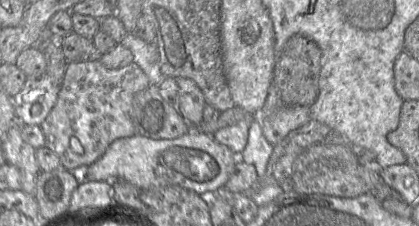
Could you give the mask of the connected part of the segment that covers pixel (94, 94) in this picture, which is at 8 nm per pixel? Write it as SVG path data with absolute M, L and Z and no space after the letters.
M99 60L67 63L56 105L40 125L46 139L46 147L58 155L62 167L69 171L93 164L112 142L136 134L131 118L133 98L149 85L147 75L135 62L118 69L109 69Z

